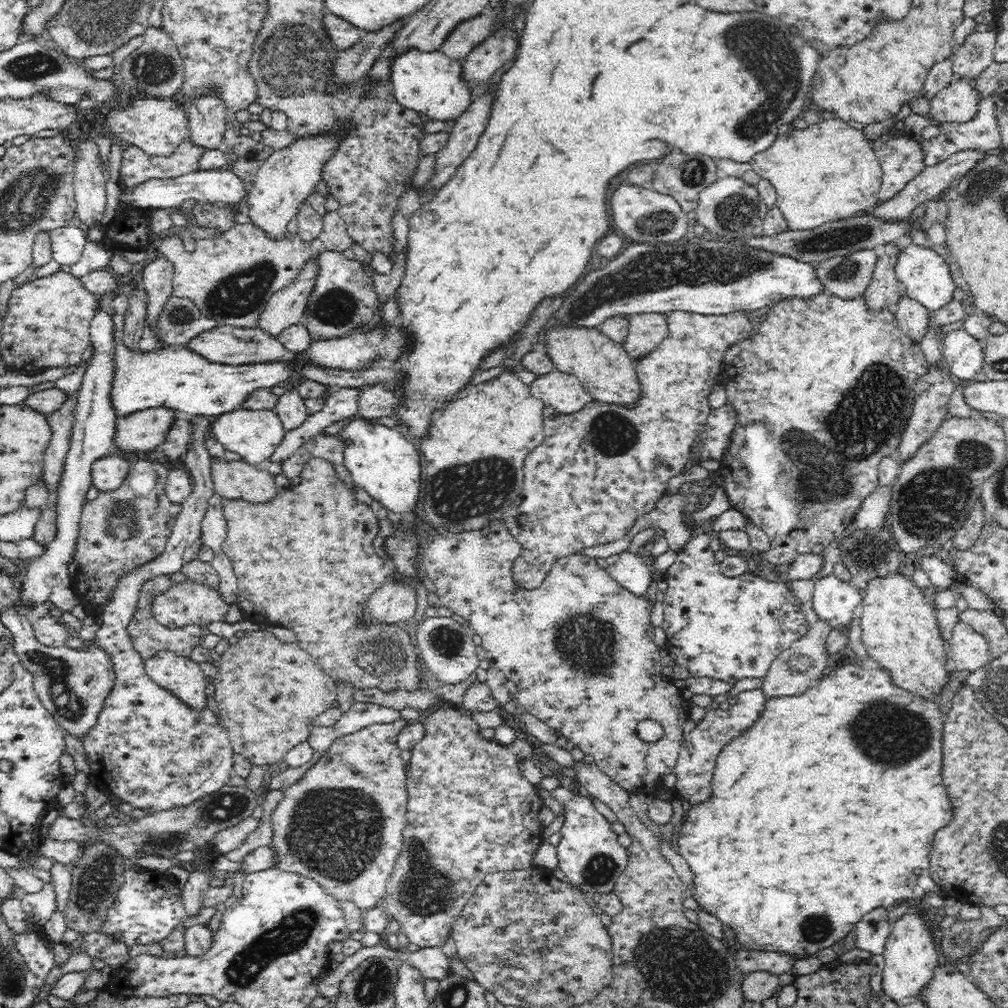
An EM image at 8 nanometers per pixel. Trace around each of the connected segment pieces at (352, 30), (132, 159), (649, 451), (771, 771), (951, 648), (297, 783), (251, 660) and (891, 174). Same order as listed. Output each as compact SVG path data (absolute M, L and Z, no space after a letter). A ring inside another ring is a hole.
M331 13L322 15L319 23L336 54L356 46L363 35L356 27Z
M186 141L168 156L151 157L138 146L127 143L120 162L120 189L123 194L132 194L140 186L152 180L176 179L186 174L201 171L199 158L204 151Z
M674 311L664 315L666 336L658 348L635 361L640 392L631 403L590 399L585 408L570 414L544 406L544 442L526 454L522 492L502 516L519 544L518 554L510 564L510 577L516 589L528 591L542 585L557 558L618 540L639 514L654 508L663 498L668 477L679 475L690 460L697 437L707 428L710 390L720 381L732 345L748 336L752 325L743 311L709 315Z
M844 666L840 670L832 671L828 676L824 676L816 686L810 688L798 696L780 696L778 698L771 698L764 703L763 709L758 715L758 720L748 726L746 730L742 730L738 736L732 737L724 747L720 749L720 752L716 755L713 769L710 777L710 796L692 803L690 808L686 810L684 818L682 818L674 830L674 845L677 847L677 851L686 859L688 867L691 871L691 887L694 888L694 900L698 903L700 910L714 916L716 920L720 920L723 924L726 924L732 934L734 934L734 942L738 942L740 946L744 948L754 949L757 951L770 951L783 954L787 958L794 960L812 956L816 952L820 952L824 948L830 948L838 942L842 942L856 926L856 922L862 920L862 916L866 912L870 912L874 906L892 906L896 904L898 900L900 902L912 901L917 902L921 900L922 894L926 892L935 892L943 894L943 889L936 881L931 877L930 870L928 868L928 848L930 848L930 840L934 836L934 828L938 828L938 824L942 824L942 820L946 820L946 794L942 792L942 782L940 782L940 764L942 764L942 750L941 748L941 736L944 722L944 716L939 710L936 710L936 704L934 702L924 702L923 698L916 698L915 694L910 692L904 692L900 688L894 688L890 682L890 678L886 676L887 672L882 669L866 670L861 666Z
M962 621L956 624L948 639L947 658L956 663L956 669L969 670L970 672L987 665L993 659L988 649L987 640L978 634L972 626Z
M399 719L391 724L374 724L368 726L363 730L358 730L353 734L346 736L340 736L332 740L332 744L322 752L321 758L308 767L306 772L296 778L288 788L284 788L282 800L276 804L276 808L270 812L270 828L272 828L272 840L268 845L271 850L270 871L280 871L286 873L292 873L294 875L300 875L308 880L313 880L320 888L324 889L326 894L333 896L339 902L343 904L354 904L360 911L366 912L380 905L380 898L385 894L385 882L387 876L392 872L394 868L394 860L399 855L403 845L404 827L405 827L405 814L408 806L408 789L407 789L407 778L406 774L406 762L402 760L402 747L398 743L398 738L402 733L402 730L406 728L410 723L406 720Z
M265 630L246 633L218 659L216 674L211 678L221 726L226 731L233 752L242 754L252 765L277 765L289 748L308 740L315 728L314 718L336 703L337 683L326 675L312 656L298 643L281 642Z
M903 135L898 138L882 136L873 143L882 178L878 198L881 202L892 198L899 190L916 177L922 170L922 150L919 142L912 142Z

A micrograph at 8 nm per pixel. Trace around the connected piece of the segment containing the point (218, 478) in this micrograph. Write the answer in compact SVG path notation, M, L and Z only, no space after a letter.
M210 457L211 479L215 494L223 499L262 503L279 492L273 475L258 464L246 460Z

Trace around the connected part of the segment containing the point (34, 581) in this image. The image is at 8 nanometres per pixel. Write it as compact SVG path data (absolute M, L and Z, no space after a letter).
M103 307L94 316L90 326L92 347L90 353L93 357L83 378L81 392L73 413L75 421L71 430L69 451L66 454L62 472L57 485L53 490L56 494L55 507L55 533L54 538L43 548L38 556L24 562L20 577L20 586L16 591L14 602L10 608L16 615L24 617L26 612L34 612L40 604L54 604L58 610L71 612L78 604L78 599L72 589L73 576L70 566L75 564L76 546L80 534L80 521L84 504L88 501L88 490L93 485L92 466L99 458L115 450L115 434L117 415L109 403L111 381L111 360L116 344L112 329L110 311Z

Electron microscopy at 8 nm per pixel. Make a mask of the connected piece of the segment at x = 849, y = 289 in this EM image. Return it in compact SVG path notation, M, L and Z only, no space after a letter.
M858 250L846 256L834 256L818 263L816 272L828 294L843 299L862 297L870 286L878 256L874 250Z

